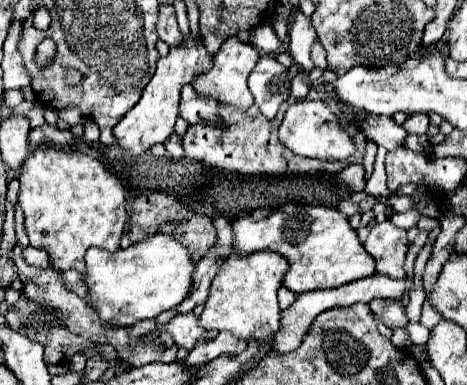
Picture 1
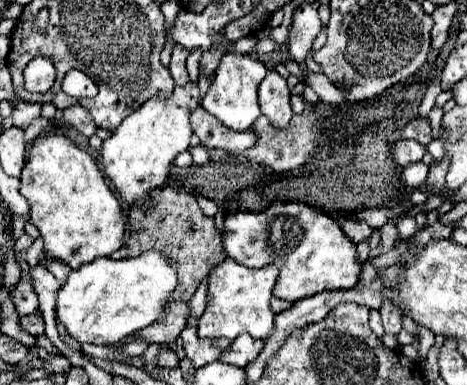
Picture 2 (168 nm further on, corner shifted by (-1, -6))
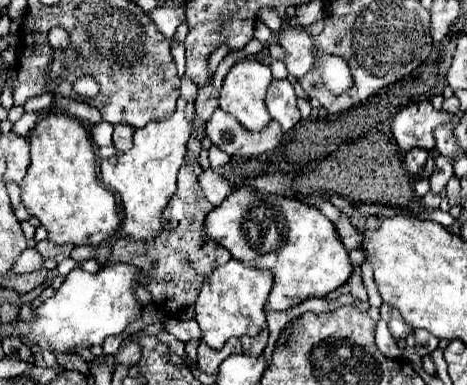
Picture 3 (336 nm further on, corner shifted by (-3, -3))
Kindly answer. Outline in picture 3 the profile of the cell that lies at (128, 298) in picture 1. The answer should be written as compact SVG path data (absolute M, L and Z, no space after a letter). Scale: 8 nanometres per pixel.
M115 264L101 272L89 274L83 268L73 268L57 290L57 294L37 308L33 308L31 320L15 318L13 324L19 330L19 338L25 346L39 346L57 354L69 354L75 348L91 348L103 344L107 336L117 336L129 322L141 316L141 304L133 294L133 284L139 284L139 276L133 266Z

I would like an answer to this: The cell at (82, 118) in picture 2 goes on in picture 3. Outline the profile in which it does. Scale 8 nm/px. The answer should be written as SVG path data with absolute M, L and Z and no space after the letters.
M107 122L97 124L97 126L93 126L91 134L93 134L93 140L97 146L113 146L113 140L111 140L113 126L111 124L107 124Z

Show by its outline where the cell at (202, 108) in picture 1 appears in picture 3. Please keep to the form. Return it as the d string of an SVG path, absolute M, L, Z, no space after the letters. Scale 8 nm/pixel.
M217 108L207 122L205 134L211 142L227 152L229 156L257 156L269 150L275 150L281 144L283 130L279 122L271 120L263 132L251 132L243 128L231 114Z

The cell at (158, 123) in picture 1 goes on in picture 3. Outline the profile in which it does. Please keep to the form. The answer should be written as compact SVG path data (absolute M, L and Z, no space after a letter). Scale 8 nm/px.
M177 100L177 110L171 118L161 122L151 122L145 128L137 130L133 136L133 148L127 150L117 164L101 162L101 180L115 192L119 192L123 202L123 224L119 226L119 234L129 240L149 240L157 238L163 230L161 212L167 208L171 196L177 188L177 170L183 164L187 138L193 130L193 114L195 104Z

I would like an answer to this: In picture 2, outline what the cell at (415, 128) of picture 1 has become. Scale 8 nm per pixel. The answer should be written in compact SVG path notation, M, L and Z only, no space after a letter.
M421 117L421 119L413 119L409 121L405 127L403 127L403 133L401 133L403 139L415 139L419 141L421 145L427 145L433 137L431 137L431 127L429 127L429 119Z

